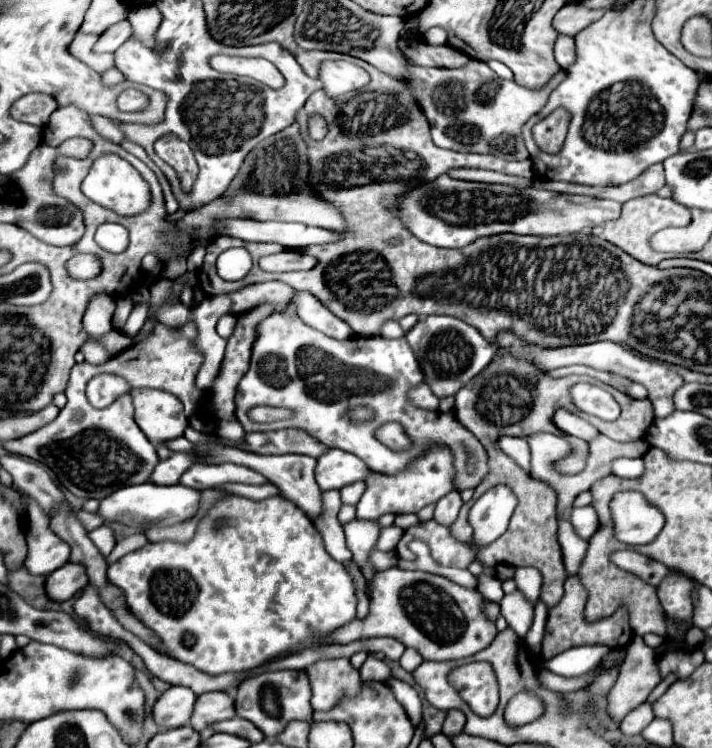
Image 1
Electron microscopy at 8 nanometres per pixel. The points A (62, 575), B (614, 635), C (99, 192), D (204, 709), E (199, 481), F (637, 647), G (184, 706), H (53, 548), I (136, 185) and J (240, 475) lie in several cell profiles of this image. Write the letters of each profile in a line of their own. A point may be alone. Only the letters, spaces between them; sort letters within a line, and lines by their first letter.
A
B
C I
D
E J
F
G
H

